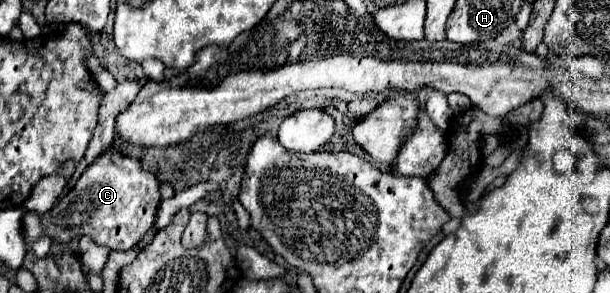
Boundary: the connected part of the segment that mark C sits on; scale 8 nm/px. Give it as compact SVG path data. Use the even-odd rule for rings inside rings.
M109 149L103 153L95 165L89 165L85 173L77 179L75 187L45 215L27 211L23 217L23 237L27 245L39 241L41 237L51 237L53 241L67 243L77 235L89 235L97 243L109 249L127 251L133 249L139 237L155 223L155 211L159 205L159 181L151 171L145 171L139 161Z

